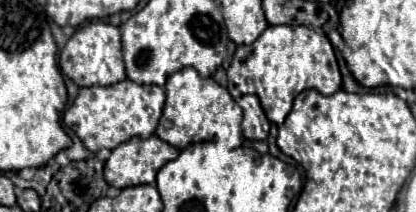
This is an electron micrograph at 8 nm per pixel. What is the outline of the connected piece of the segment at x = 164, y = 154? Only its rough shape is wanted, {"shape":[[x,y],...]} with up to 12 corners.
{"shape":[[157,135],[111,151],[105,181],[117,189],[155,185],[179,149]]}

